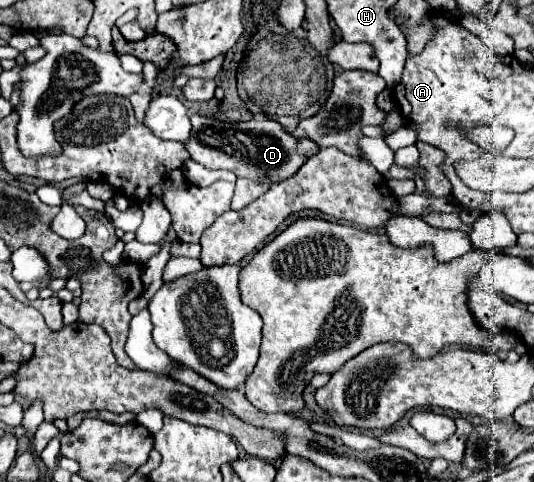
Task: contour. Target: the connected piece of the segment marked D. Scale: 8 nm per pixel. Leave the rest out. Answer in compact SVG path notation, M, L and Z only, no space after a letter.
M192 114L192 132L186 144L190 156L208 170L230 170L240 178L266 184L282 182L294 176L302 164L308 160L298 152L296 138L286 132L276 120L264 114L256 114L250 122L220 122L216 118L206 118L202 114Z

